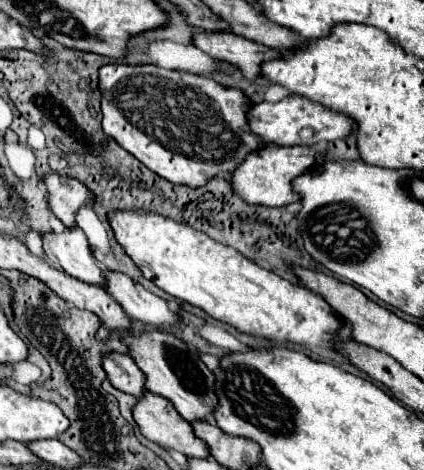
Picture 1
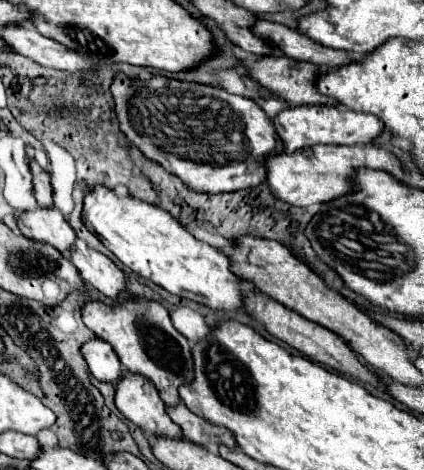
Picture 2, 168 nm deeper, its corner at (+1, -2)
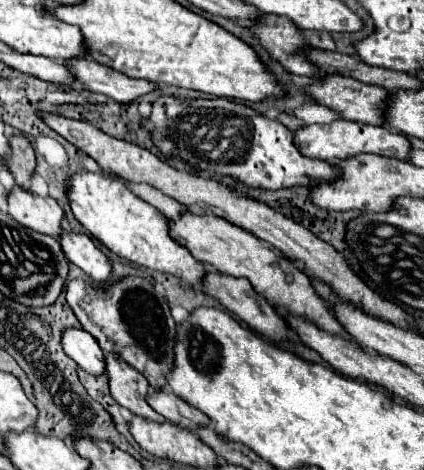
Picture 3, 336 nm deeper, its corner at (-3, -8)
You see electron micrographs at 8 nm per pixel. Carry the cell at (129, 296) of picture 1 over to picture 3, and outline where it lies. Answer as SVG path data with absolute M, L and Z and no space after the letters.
M64 230L60 234L60 244L70 262L74 262L78 268L82 268L94 282L106 282L112 266L104 252L96 248L92 238L88 234Z

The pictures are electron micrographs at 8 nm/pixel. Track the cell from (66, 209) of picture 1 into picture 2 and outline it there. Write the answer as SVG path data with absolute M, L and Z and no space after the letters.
M30 160L30 168L34 174L34 196L38 206L42 208L50 208L52 206L52 184L50 184L50 174L36 162Z

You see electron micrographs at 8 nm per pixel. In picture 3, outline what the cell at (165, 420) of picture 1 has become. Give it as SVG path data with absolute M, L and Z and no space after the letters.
M106 354L104 360L112 398L132 414L146 416L148 420L162 420L162 416L158 416L158 412L154 412L146 402L150 390L148 380L136 368L122 362L118 354Z

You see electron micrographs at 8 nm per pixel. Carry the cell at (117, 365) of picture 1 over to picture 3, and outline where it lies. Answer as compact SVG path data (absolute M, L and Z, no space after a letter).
M66 328L62 332L62 348L82 370L90 374L104 374L104 354L98 342L82 328Z

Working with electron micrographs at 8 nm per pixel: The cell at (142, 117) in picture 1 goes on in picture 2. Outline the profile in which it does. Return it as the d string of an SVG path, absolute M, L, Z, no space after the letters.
M118 72L112 80L110 92L114 98L114 112L122 134L132 142L148 160L162 166L168 174L182 178L182 182L200 194L234 192L252 188L264 182L266 170L262 162L268 156L282 152L282 142L276 136L272 120L250 98L230 94L218 86L206 86L196 82L182 82L162 74L152 76L146 86L134 86L138 80Z

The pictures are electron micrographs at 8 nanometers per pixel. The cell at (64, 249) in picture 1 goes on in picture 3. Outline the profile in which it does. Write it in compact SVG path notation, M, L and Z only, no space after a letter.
M16 186L8 192L6 206L8 214L14 216L14 220L18 220L22 226L42 234L60 236L62 232L60 222L64 218L64 210L54 198L38 196Z

